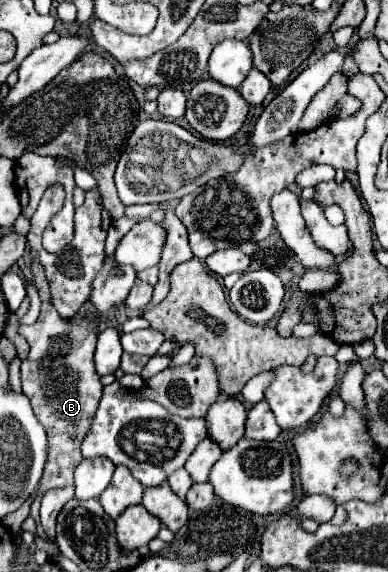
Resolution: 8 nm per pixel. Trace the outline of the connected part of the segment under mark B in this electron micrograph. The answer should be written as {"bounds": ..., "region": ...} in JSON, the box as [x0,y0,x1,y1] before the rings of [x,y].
{"bounds":[20,264,102,518],"region":[[[32,264],[36,276],[36,286],[42,298],[42,312],[32,326],[20,326],[22,334],[30,344],[30,354],[22,362],[22,392],[30,398],[38,422],[48,434],[48,460],[44,466],[44,476],[40,480],[40,490],[32,502],[30,516],[38,518],[40,496],[50,488],[64,488],[72,484],[74,468],[82,460],[80,444],[88,432],[90,420],[98,408],[102,396],[102,384],[94,370],[94,348],[96,348],[96,326],[92,318],[80,318],[76,322],[62,320],[50,302],[48,282],[42,268]]]}

